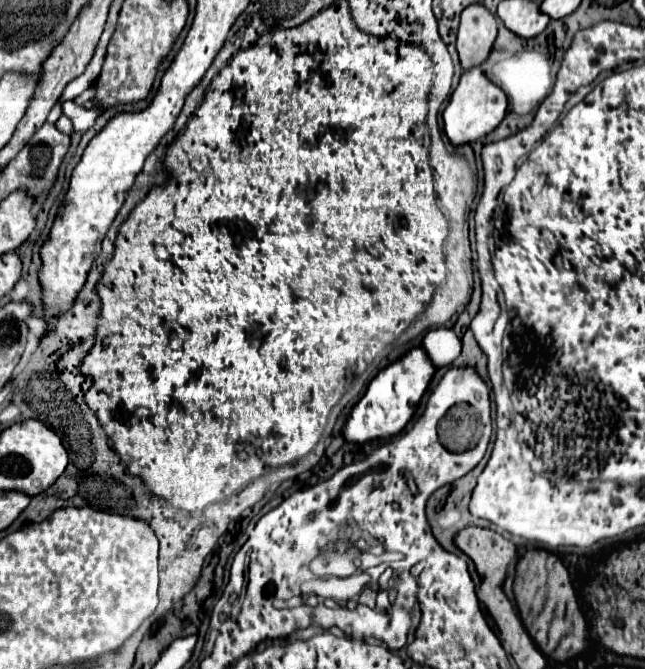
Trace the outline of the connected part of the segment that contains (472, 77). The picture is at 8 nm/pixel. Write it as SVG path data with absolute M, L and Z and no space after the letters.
M473 67L471 71L465 71L461 75L461 81L451 97L451 101L447 103L445 111L443 111L443 121L445 121L445 135L449 137L453 147L459 145L471 145L477 139L489 135L505 117L507 113L507 95L495 87L483 73L479 67Z

